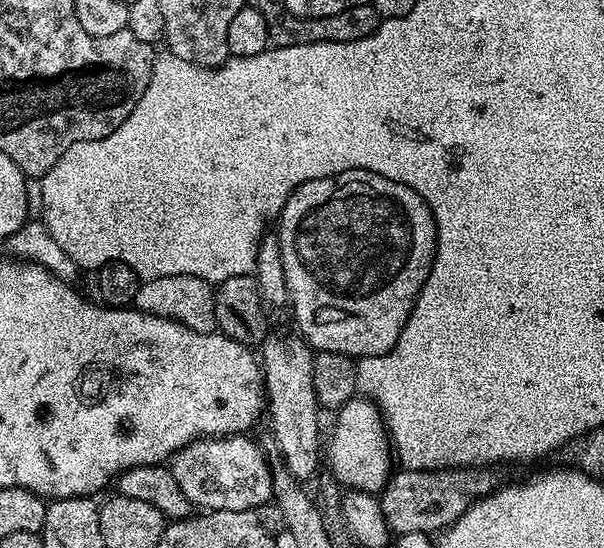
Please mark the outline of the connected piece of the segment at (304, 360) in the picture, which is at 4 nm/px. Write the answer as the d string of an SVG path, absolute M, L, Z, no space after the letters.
M300 335L285 341L269 340L263 346L262 372L266 390L266 417L272 420L272 437L280 448L282 464L297 483L308 483L317 476L316 468L322 465L322 441L320 425L316 422L318 406L316 392L312 386L312 359L314 350Z

